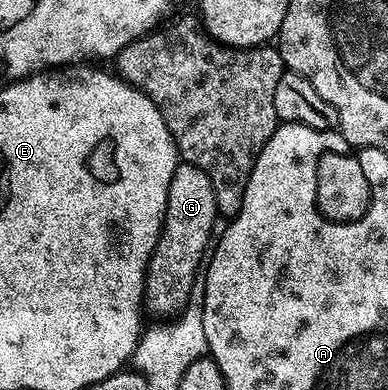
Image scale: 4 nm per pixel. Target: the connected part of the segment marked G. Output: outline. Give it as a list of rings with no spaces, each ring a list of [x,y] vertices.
[[[178,164],[171,175],[171,183],[167,191],[165,222],[161,225],[157,246],[145,272],[143,309],[146,314],[154,313],[157,316],[154,318],[169,319],[180,314],[189,304],[189,296],[193,286],[198,284],[207,250],[215,237],[213,224],[216,221],[219,221],[219,214],[211,179],[207,179],[207,175],[199,171],[199,167]]]

